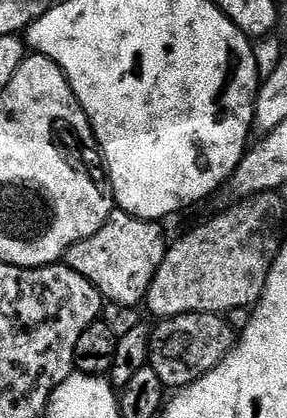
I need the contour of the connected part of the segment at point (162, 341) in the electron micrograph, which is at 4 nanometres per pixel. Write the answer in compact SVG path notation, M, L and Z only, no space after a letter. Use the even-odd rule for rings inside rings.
M186 313L160 320L156 324L159 326L151 329L149 368L157 371L157 379L161 379L163 386L171 391L184 389L221 364L237 344L237 329L227 321L230 320L226 316L217 313Z

